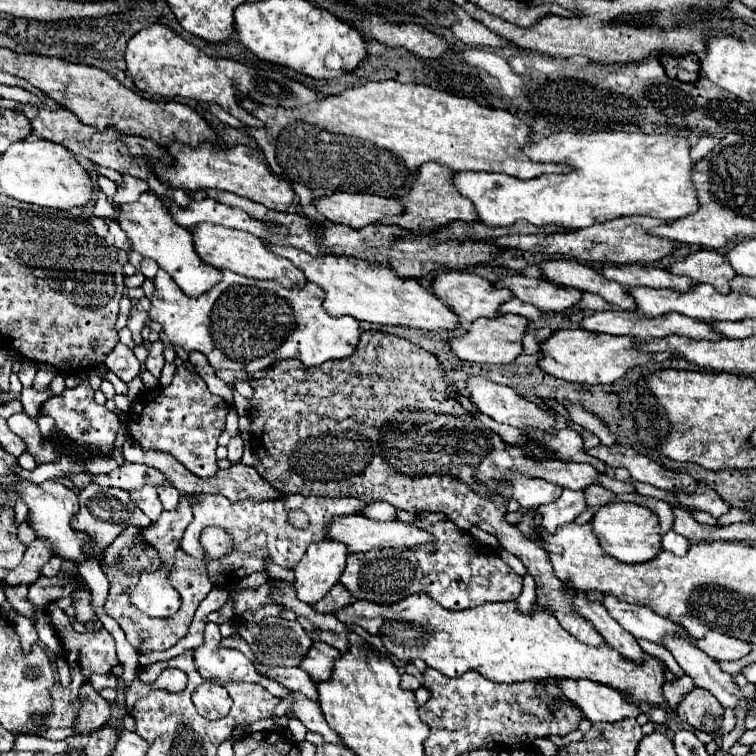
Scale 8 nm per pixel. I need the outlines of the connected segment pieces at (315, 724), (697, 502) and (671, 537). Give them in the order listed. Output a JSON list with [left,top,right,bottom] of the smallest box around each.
[[290,692,340,744],[676,484,730,516],[662,530,690,556]]

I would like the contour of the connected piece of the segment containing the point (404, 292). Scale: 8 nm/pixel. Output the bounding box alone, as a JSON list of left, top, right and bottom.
[264,242,458,330]

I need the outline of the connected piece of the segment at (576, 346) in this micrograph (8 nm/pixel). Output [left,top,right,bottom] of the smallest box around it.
[538,330,674,384]

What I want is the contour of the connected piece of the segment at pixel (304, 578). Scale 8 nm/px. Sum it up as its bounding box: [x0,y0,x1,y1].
[294,540,350,604]

